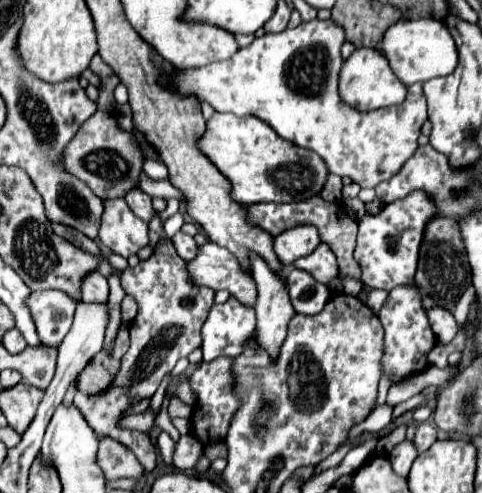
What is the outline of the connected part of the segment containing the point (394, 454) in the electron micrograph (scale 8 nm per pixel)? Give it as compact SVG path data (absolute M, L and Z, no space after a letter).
M405 439L405 441L401 441L399 445L395 445L393 451L389 453L389 459L391 459L391 463L393 463L395 473L401 473L403 477L407 477L407 475L409 475L409 469L411 469L411 465L413 465L413 461L415 461L417 455L419 455L419 453L417 453L413 441L407 441L407 439Z

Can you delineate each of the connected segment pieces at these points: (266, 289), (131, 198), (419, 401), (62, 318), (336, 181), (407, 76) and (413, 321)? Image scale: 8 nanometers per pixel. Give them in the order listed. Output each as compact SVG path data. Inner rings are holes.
M257 255L251 257L251 275L253 275L255 283L257 283L257 303L255 303L255 311L257 311L257 331L255 331L255 339L257 339L259 349L263 349L271 357L271 361L277 361L279 351L281 351L281 345L283 345L283 341L287 337L287 325L295 317L295 309L293 309L293 305L289 301L285 283Z
M135 187L135 189L131 189L127 195L125 195L125 201L127 201L127 205L131 207L131 211L137 215L137 217L141 217L143 221L151 221L151 215L155 213L155 209L153 209L153 205L151 205L151 197L147 195L147 193L143 193L139 187Z
M419 394L408 399L405 402L398 404L393 409L393 413L392 413L393 420L403 415L407 411L414 410L415 408L418 408L426 404L429 400L431 400L431 397Z
M33 291L25 305L35 321L39 341L47 347L59 347L73 323L77 305L61 291Z
M329 175L329 181L325 183L325 189L321 191L321 197L325 201L337 203L337 201L341 201L341 193L343 193L343 181L341 181L341 177Z
M399 19L383 33L379 51L385 55L399 81L407 87L417 81L425 83L433 77L449 75L457 67L457 47L453 45L453 37L449 37L445 25L435 19Z
M399 285L389 291L387 301L379 311L379 319L385 329L385 357L383 373L391 375L393 381L401 381L409 373L419 373L427 367L427 353L435 345L435 337L423 309L423 297L419 285Z

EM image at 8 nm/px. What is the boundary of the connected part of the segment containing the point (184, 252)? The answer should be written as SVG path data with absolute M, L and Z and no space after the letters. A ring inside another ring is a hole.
M177 231L173 237L171 237L171 243L173 243L173 247L177 249L177 253L179 253L179 257L183 257L185 261L189 261L189 259L193 259L195 255L197 255L197 243L195 243L195 239L191 237L191 235L187 235L187 233L183 233L183 231Z

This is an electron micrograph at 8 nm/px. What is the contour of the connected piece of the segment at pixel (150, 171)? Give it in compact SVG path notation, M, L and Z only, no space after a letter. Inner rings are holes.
M147 157L145 163L143 163L143 171L145 171L149 177L153 177L153 179L167 179L167 169L165 169L165 165L163 165L161 161L157 161L157 159Z

